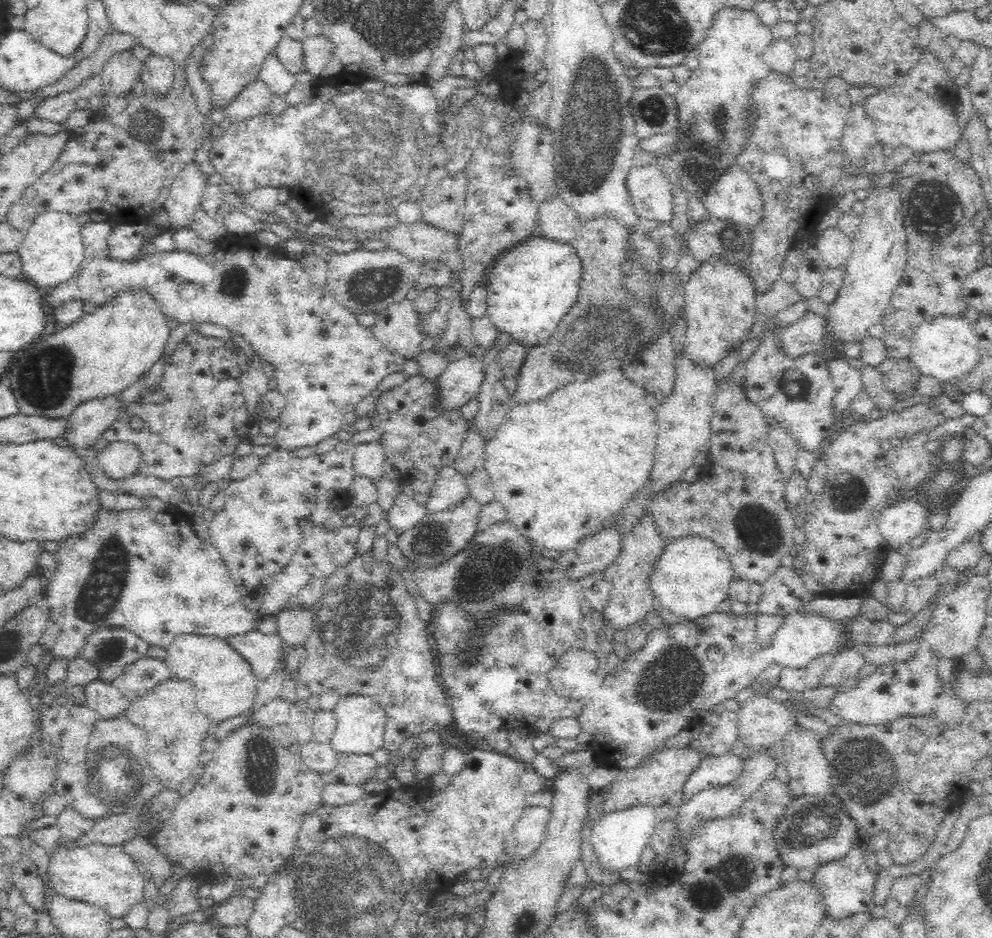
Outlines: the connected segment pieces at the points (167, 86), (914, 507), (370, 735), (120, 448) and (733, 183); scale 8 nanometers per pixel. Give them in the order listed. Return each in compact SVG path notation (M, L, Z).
M152 54L143 62L139 79L144 82L146 88L156 90L160 94L168 94L174 86L174 76L178 72L172 62L168 55Z
M914 498L896 501L880 513L878 529L888 546L896 550L927 531L929 511Z
M369 696L343 697L335 704L333 711L336 724L329 742L337 753L348 755L372 754L378 747L384 745L383 728L387 716Z
M113 441L108 443L106 447L97 452L97 458L99 467L106 476L114 481L124 480L124 478L130 478L130 476L138 475L138 468L140 463L143 462L142 452L139 447L132 442L126 441Z
M740 165L726 170L704 200L708 216L744 225L751 232L764 218L761 190Z

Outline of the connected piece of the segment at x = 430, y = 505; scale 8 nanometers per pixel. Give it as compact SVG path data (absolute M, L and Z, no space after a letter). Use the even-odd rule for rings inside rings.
M454 464L439 469L425 504L428 512L445 511L454 504L460 504L462 501L470 499L470 489L468 489L466 478L467 474L456 469Z

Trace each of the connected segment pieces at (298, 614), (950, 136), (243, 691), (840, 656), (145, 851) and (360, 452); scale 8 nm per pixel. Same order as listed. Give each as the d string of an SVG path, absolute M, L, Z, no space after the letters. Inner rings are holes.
M297 604L293 610L280 610L272 616L276 622L276 630L287 650L294 650L310 636L313 625L313 612Z
M931 48L924 49L918 64L900 77L892 86L869 94L863 108L875 126L875 138L879 145L910 147L916 153L935 150L950 151L963 136L955 114L956 93L954 78L944 63Z
M179 634L166 647L164 661L170 669L172 679L191 680L194 686L202 688L206 700L202 700L204 704L200 704L200 710L208 714L208 718L216 722L216 725L246 710L250 712L256 700L257 679L246 660L225 639L217 636Z
M848 647L848 649L839 650L835 653L834 662L830 664L825 674L822 686L839 685L852 677L857 677L864 665L866 665L866 659L860 653L860 649Z
M136 837L128 840L122 846L123 851L138 863L154 874L160 881L164 881L171 875L170 862L166 860L157 848L154 848L148 838Z
M358 444L352 454L352 464L356 477L366 477L374 483L385 476L382 465L386 462L382 444Z

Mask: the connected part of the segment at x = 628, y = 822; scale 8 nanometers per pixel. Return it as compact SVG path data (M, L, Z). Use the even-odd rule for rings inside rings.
M634 806L626 810L606 812L592 825L589 840L598 857L600 866L608 872L626 872L633 864L641 860L644 848L650 843L656 826L656 807Z

